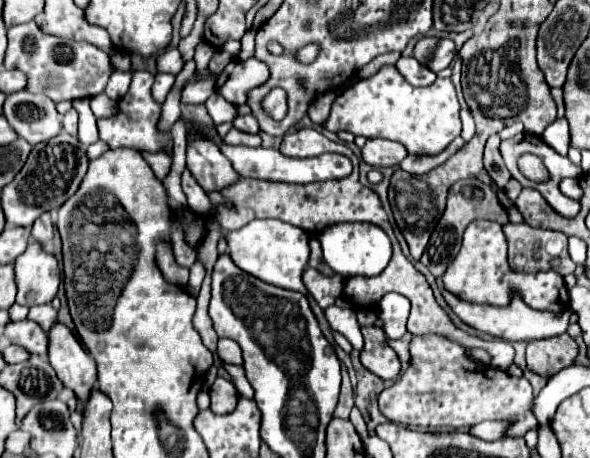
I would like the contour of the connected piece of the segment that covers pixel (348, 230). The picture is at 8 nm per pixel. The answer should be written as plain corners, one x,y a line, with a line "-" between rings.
338,223
322,231
320,235
322,251
324,251
324,261
334,269
334,273
342,275
344,279
348,277
374,277
380,275
390,257
392,257
392,245
388,235
372,223

